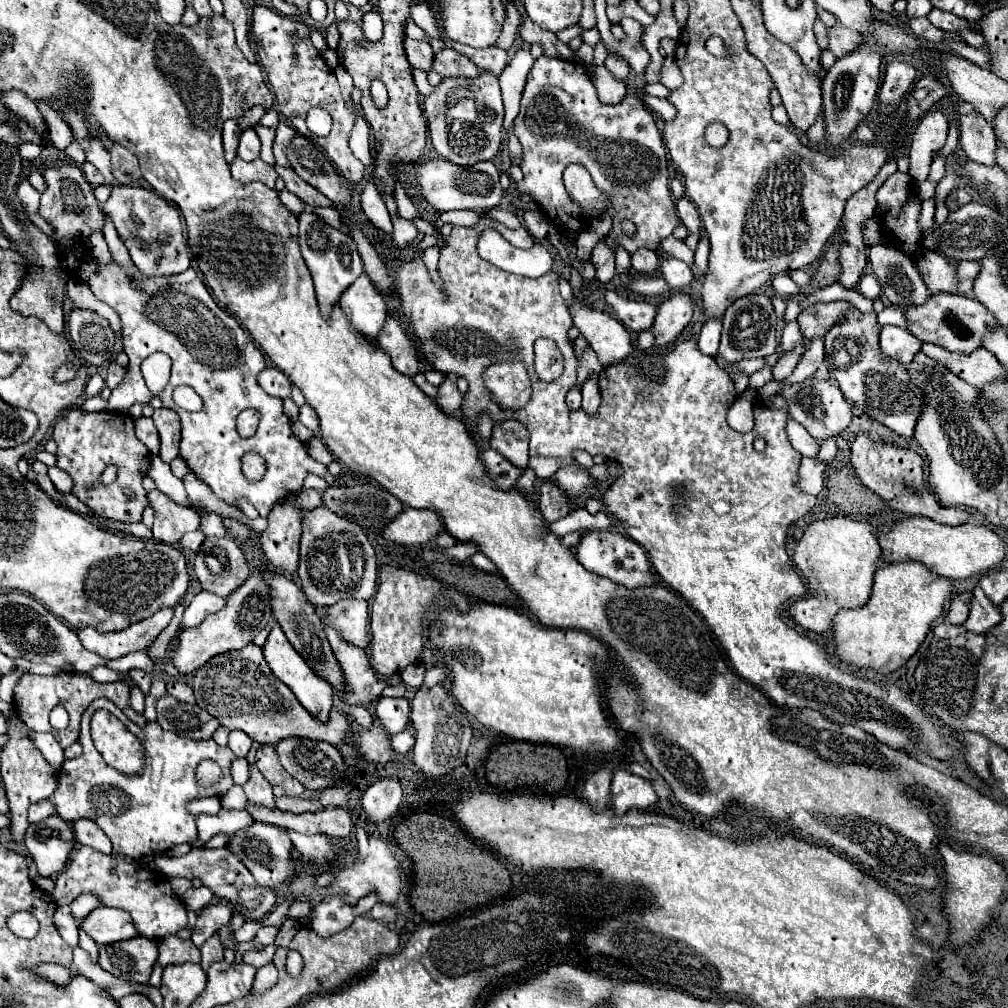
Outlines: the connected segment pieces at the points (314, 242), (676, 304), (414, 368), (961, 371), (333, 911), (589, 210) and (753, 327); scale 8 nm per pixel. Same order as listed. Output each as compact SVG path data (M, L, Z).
M306 208L300 216L300 252L310 268L310 274L314 278L314 286L316 286L316 298L318 298L318 306L320 306L320 314L324 320L332 318L332 308L338 304L342 292L364 272L362 270L362 260L360 254L356 252L356 244L354 240L328 226L322 218L318 218L310 208Z
M674 294L666 302L660 304L656 320L654 320L654 336L656 346L668 344L674 340L690 322L692 318L692 296L690 294Z
M388 318L384 330L380 332L376 344L390 356L392 366L406 376L416 376L418 370L418 356L414 350L414 344L410 342L410 338L406 336L406 332L402 330L402 326L394 320Z
M922 344L922 352L928 358L936 360L938 364L944 364L964 382L978 388L984 386L986 382L1006 378L1004 366L986 348L976 348L972 354L962 354L962 352L948 352L946 348L940 348L936 344Z
M328 896L322 904L316 906L314 918L312 918L312 928L314 928L314 932L318 932L318 936L324 936L324 938L330 934L336 934L336 932L348 928L354 922L354 918L370 912L376 902L380 902L378 896L366 896L356 906L346 906L344 900L336 898L336 896Z
M578 164L568 166L564 172L564 186L570 192L572 200L576 200L582 206L586 216L596 218L604 212L606 196L594 186L584 166L578 166Z
M750 294L736 300L722 320L722 342L718 354L726 362L740 362L744 358L766 358L776 352L776 314L766 294Z

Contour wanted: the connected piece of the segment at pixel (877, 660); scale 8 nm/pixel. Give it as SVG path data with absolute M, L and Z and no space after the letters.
M902 562L880 566L874 574L870 600L858 610L838 610L832 620L832 638L840 662L858 670L874 670L888 676L904 666L924 642L930 624L942 614L946 598L952 594L952 582L928 572L920 562Z

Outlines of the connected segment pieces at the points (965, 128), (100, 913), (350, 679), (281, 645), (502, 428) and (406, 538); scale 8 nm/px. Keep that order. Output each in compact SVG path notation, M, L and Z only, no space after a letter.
M958 102L956 104L956 114L958 114L958 130L960 130L960 146L964 150L964 154L978 162L978 164L988 164L992 166L994 160L994 152L996 152L996 138L994 138L994 130L992 124L984 120L984 116L980 116L980 112L968 104L968 102Z
M100 906L94 912L90 912L82 920L82 930L88 932L98 946L138 936L138 930L134 928L128 912L110 906Z
M324 628L330 640L336 662L344 674L344 692L340 692L340 700L348 706L370 706L380 698L384 690L384 682L378 680L372 670L370 658L362 648L352 648L352 644L344 644L340 636L336 636L334 628Z
M274 624L274 628L272 628L272 632L270 632L270 636L268 636L268 640L266 640L266 644L264 644L262 650L264 650L264 658L266 658L268 666L270 666L270 670L274 672L274 676L276 676L280 682L284 682L284 684L294 692L294 696L298 698L298 702L300 702L316 720L326 722L328 716L330 716L330 710L334 708L334 704L332 704L334 688L332 688L324 678L316 676L316 672L308 666L308 662L292 648L292 644L288 642L288 638L284 636L284 632L282 632L282 628L280 628L278 624Z
M504 420L492 428L490 446L506 456L514 466L526 468L528 464L528 430L522 422Z
M404 506L400 516L396 516L390 524L384 526L382 538L394 544L416 546L432 540L440 530L444 530L444 526L436 512Z

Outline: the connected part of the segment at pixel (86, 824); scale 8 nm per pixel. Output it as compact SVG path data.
M76 820L74 822L74 834L76 834L76 842L78 844L90 846L90 848L102 852L102 854L110 854L112 852L112 844L110 844L108 836L92 820Z

